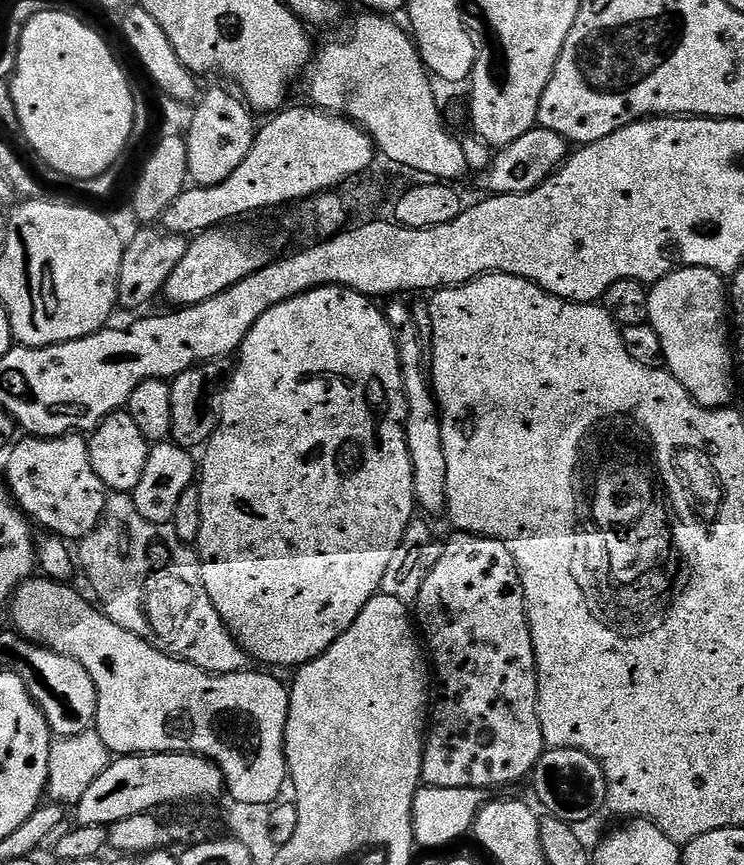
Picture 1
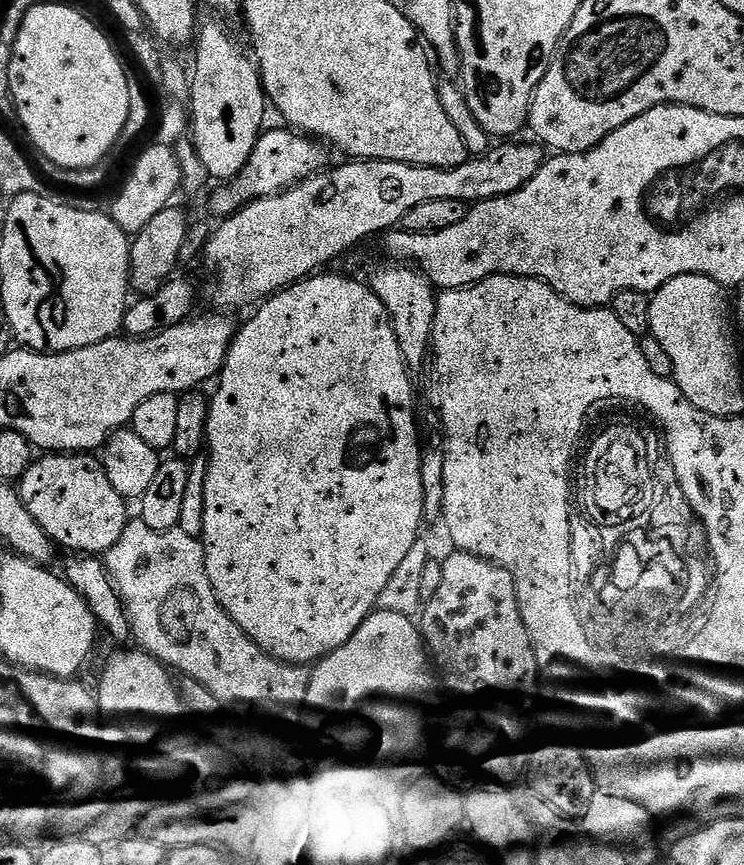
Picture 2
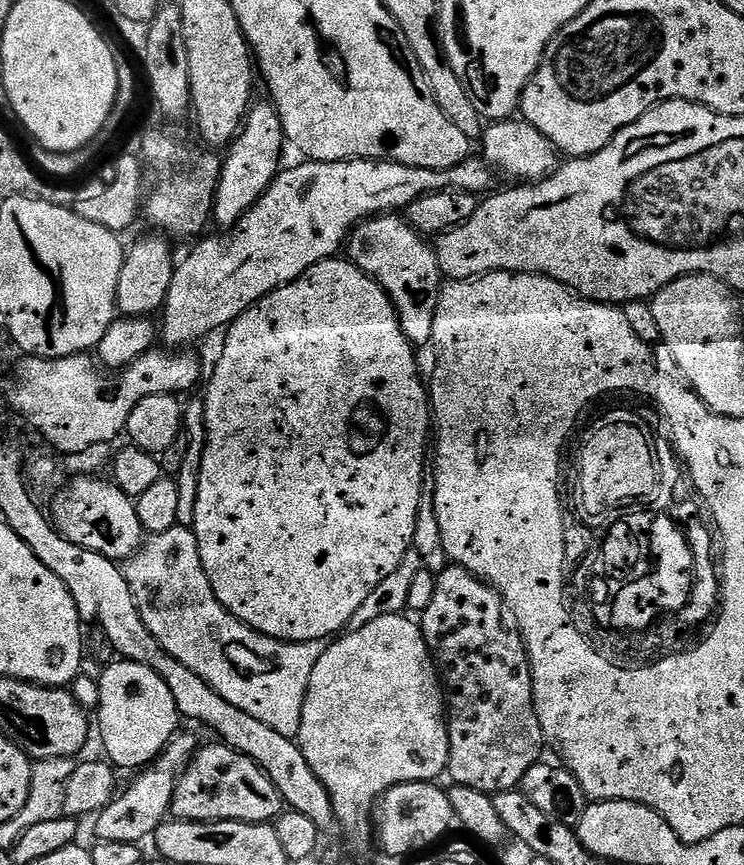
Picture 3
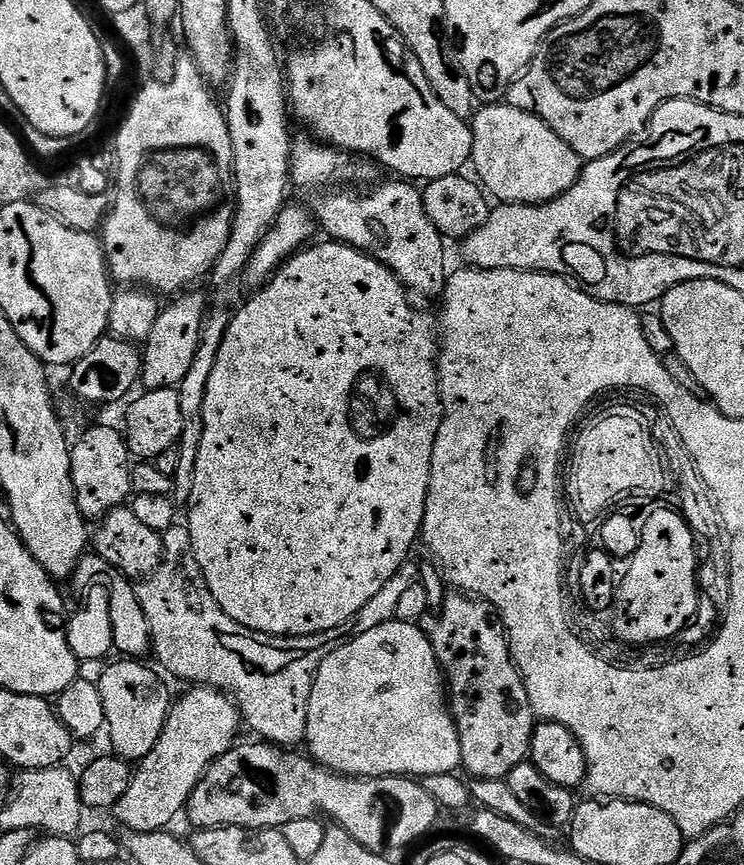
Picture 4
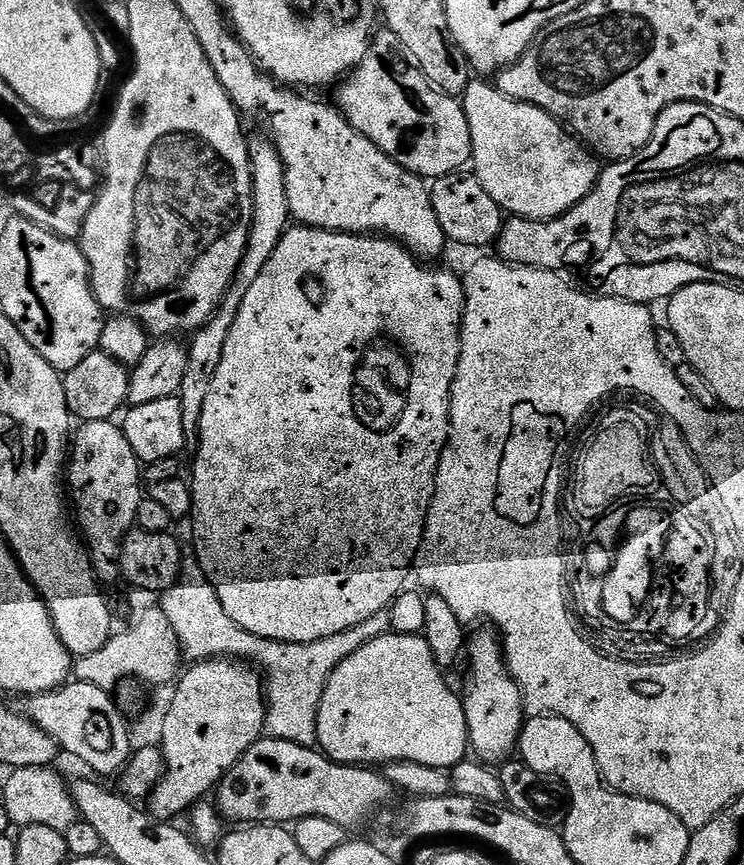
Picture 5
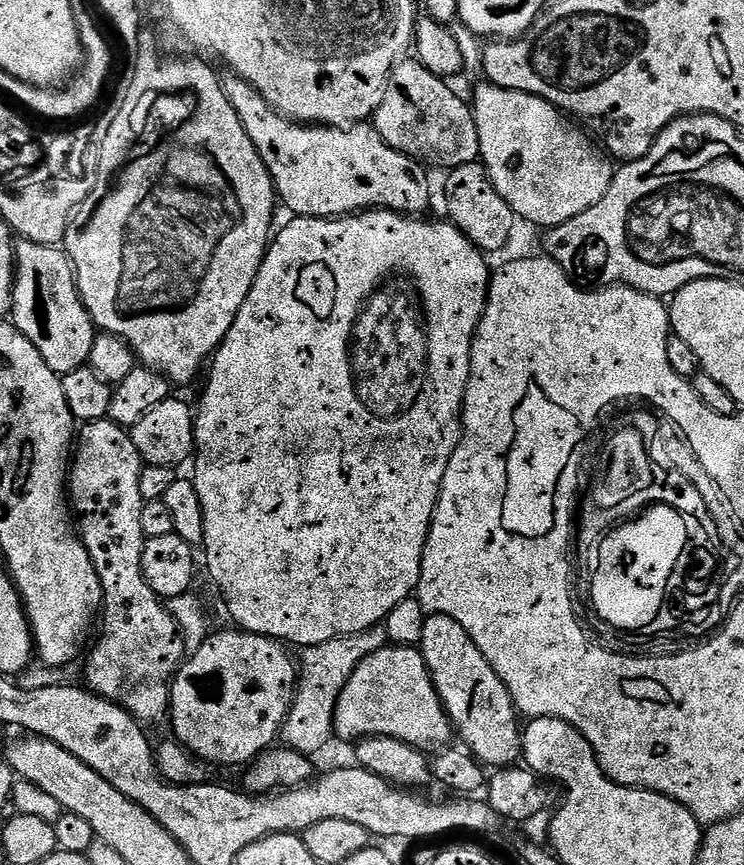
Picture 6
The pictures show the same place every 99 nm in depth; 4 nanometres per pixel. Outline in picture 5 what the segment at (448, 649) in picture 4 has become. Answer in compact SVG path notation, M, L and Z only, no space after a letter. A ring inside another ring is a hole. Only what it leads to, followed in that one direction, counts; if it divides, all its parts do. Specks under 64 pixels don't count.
M495 631L492 632L476 632L473 636L471 633L467 641L468 696L465 695L463 701L468 743L475 759L489 766L499 766L517 751L520 732L524 729L526 709L524 696L504 659L501 637Z

